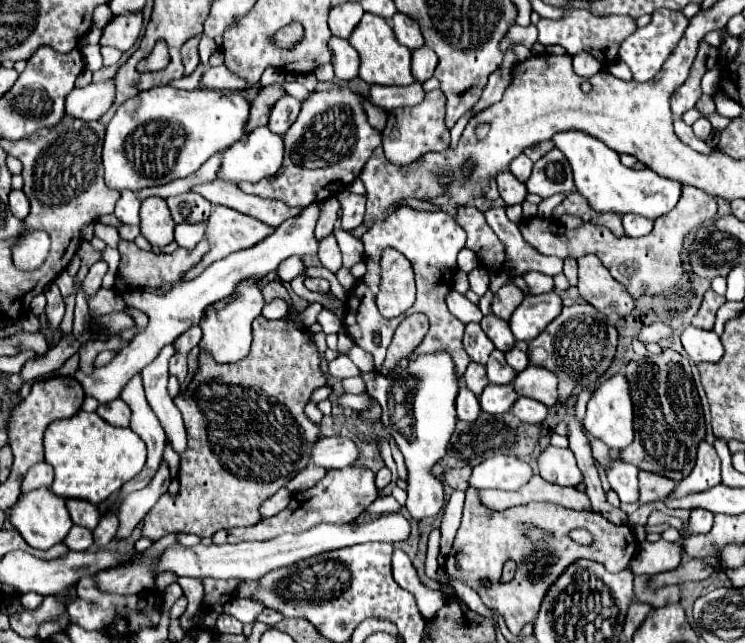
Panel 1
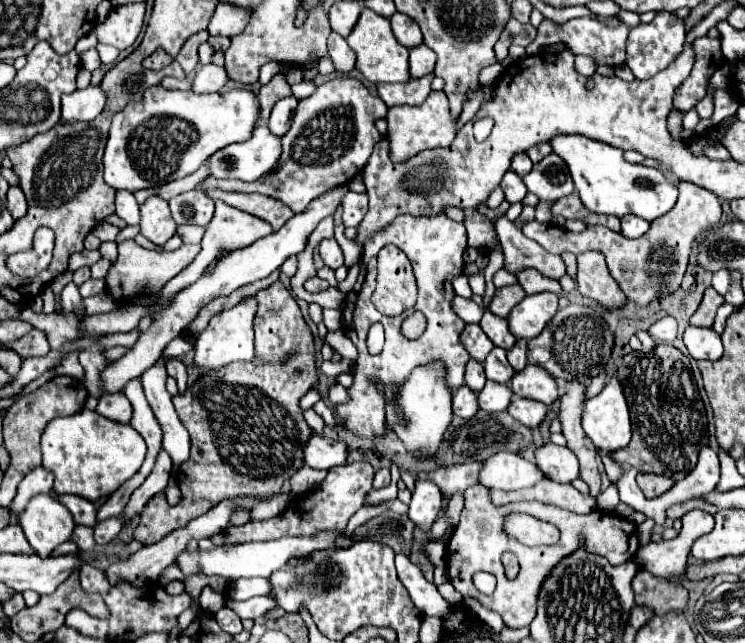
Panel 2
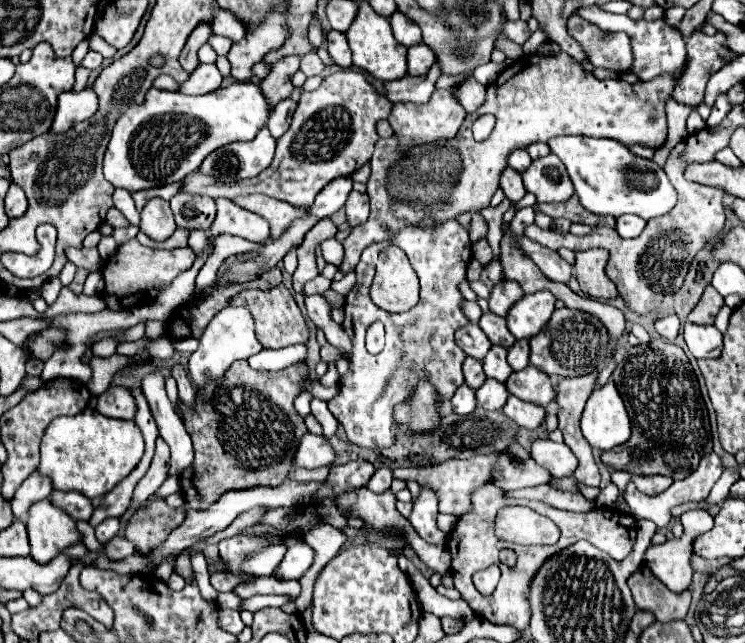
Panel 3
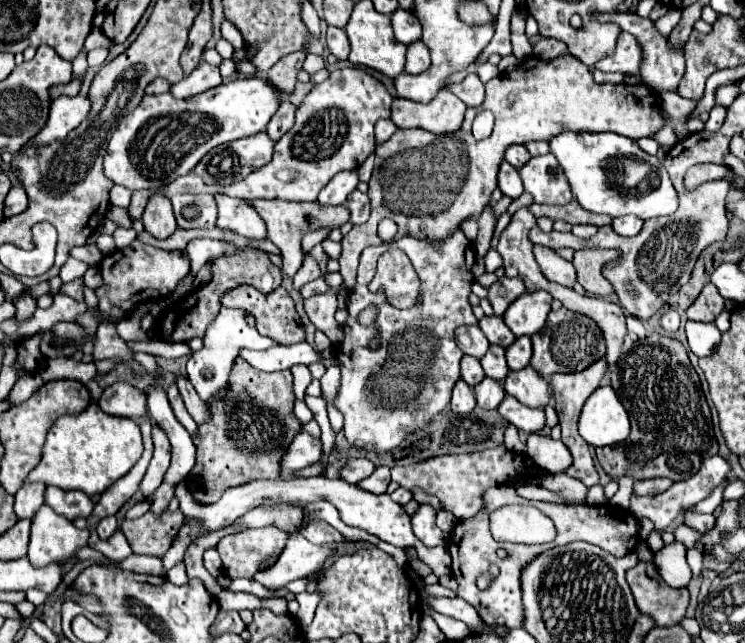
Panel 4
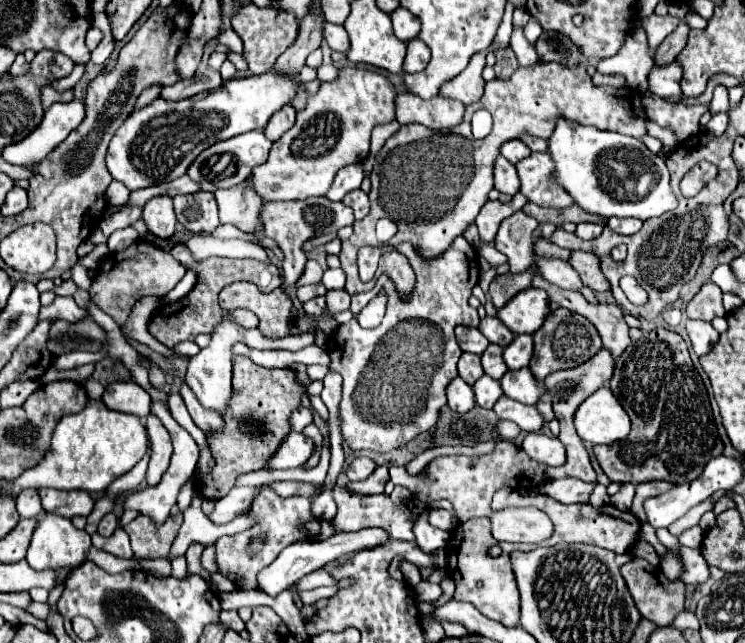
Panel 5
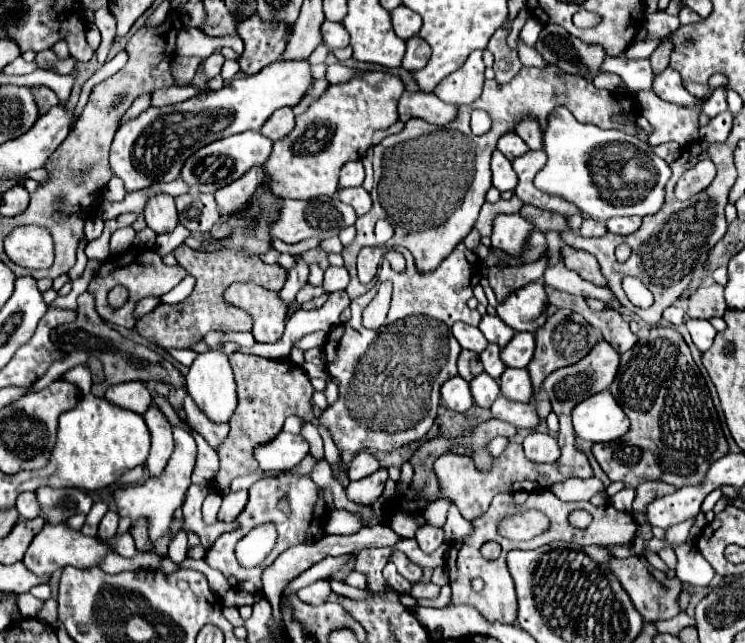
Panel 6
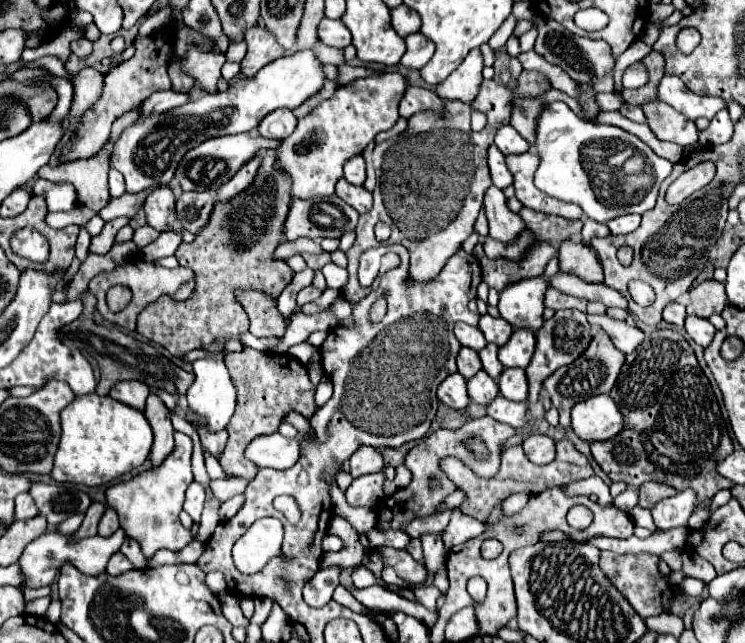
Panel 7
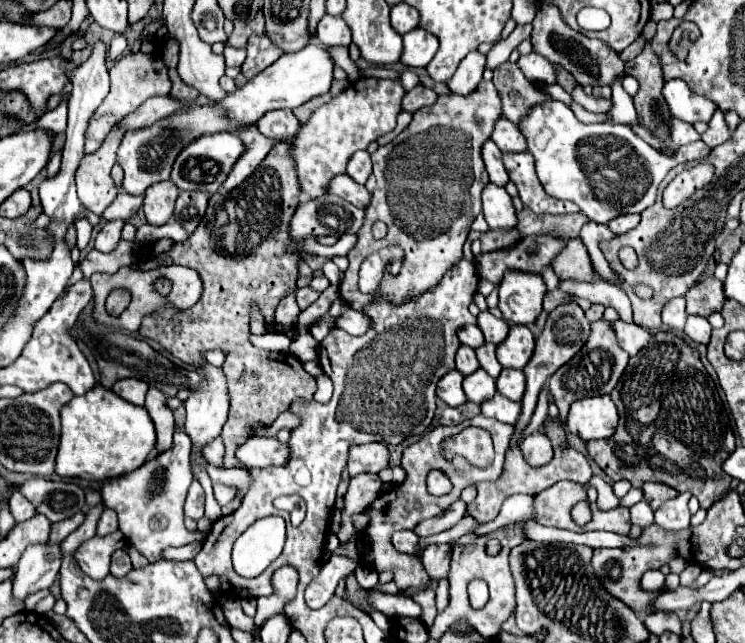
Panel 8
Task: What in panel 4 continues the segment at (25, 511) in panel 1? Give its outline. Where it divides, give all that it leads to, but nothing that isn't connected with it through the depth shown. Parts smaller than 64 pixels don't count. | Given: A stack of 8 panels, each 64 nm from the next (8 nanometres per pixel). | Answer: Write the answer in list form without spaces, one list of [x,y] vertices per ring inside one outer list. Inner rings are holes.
[[[46,504],[32,516],[28,560],[32,566],[66,562],[88,542],[88,530],[78,530],[70,520],[52,512]]]

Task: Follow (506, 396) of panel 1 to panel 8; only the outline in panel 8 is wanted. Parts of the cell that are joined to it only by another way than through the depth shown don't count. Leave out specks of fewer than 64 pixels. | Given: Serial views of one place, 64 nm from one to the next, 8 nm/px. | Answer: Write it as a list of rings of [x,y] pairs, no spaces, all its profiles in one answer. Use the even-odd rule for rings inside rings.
[[[478,368],[474,374],[464,378],[464,392],[470,402],[482,404],[484,400],[490,400],[496,394],[494,378],[488,376],[482,368]]]

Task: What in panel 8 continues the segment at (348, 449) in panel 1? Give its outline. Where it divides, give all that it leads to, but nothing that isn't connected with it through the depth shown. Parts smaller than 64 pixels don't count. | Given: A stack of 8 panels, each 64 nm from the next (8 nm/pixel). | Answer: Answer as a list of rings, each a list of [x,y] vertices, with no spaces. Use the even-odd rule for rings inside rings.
[[[252,436],[246,444],[236,450],[236,458],[242,464],[248,464],[252,470],[266,466],[288,464],[290,448],[286,442],[280,442],[276,436]]]

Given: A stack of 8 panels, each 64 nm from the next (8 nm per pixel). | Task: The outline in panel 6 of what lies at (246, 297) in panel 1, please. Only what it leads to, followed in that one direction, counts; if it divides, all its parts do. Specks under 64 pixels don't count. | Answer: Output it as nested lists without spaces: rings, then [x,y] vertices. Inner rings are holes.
[[[312,332],[312,334],[306,334],[302,336],[300,340],[294,342],[294,348],[300,348],[300,350],[310,350],[310,348],[316,348],[316,346],[322,346],[324,340],[326,340],[326,332]],[[216,344],[208,352],[202,352],[196,356],[192,362],[188,374],[186,374],[186,390],[194,398],[194,402],[204,408],[204,412],[214,420],[214,422],[228,422],[230,416],[234,414],[236,408],[236,384],[234,384],[234,374],[230,370],[228,354],[222,352],[222,344]]]

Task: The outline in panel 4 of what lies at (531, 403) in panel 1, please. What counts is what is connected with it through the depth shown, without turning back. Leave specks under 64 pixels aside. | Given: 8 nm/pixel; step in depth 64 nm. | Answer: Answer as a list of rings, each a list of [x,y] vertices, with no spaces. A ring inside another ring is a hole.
[[[506,396],[500,404],[498,412],[516,428],[524,432],[538,432],[544,426],[544,410],[542,408],[530,408],[520,404],[514,396]]]

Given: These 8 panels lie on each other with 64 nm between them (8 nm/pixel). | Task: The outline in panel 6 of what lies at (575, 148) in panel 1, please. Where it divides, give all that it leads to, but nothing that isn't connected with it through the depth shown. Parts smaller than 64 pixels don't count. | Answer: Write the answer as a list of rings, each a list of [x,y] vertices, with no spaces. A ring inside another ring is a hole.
[[[556,108],[548,120],[548,128],[544,132],[544,152],[548,154],[546,166],[536,176],[536,186],[544,192],[558,194],[568,202],[576,204],[584,214],[598,222],[606,222],[612,216],[648,216],[656,214],[664,202],[664,186],[670,178],[668,164],[658,158],[652,148],[634,134],[626,134],[622,130],[602,130],[592,124],[578,122],[566,108]]]

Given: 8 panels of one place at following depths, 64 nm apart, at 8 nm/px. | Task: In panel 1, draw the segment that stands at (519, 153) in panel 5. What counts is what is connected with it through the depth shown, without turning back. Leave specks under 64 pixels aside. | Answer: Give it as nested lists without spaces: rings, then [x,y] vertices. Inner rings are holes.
[[[520,154],[518,158],[514,158],[514,160],[510,162],[510,172],[512,172],[516,178],[520,178],[520,182],[526,182],[528,176],[530,176],[530,172],[532,172],[532,160],[530,160],[528,156]]]

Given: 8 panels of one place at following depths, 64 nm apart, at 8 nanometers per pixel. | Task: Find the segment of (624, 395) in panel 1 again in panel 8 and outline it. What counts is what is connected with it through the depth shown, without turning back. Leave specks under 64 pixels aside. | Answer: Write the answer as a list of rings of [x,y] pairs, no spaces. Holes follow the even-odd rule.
[[[590,396],[570,406],[568,428],[582,440],[610,438],[618,426],[618,410],[610,396]]]

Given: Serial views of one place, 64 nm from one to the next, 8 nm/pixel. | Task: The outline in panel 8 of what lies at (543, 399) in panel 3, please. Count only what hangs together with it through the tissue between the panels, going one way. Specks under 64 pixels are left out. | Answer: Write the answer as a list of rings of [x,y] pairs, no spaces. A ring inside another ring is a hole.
[[[502,370],[502,374],[496,378],[496,388],[502,396],[520,402],[526,390],[526,378],[522,370]]]

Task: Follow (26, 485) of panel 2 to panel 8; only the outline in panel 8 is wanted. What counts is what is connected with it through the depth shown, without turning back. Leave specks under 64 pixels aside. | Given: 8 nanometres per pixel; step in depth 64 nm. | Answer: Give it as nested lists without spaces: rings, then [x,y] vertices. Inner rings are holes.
[[[18,490],[10,496],[10,512],[16,518],[16,522],[24,522],[36,514],[36,508],[30,500],[26,500]]]

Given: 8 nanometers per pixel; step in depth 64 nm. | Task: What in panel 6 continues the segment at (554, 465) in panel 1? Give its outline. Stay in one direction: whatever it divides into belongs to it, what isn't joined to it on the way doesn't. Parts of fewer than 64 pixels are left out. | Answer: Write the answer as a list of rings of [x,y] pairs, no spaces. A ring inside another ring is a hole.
[[[532,432],[524,438],[524,452],[532,462],[554,462],[560,458],[560,446],[554,436]]]

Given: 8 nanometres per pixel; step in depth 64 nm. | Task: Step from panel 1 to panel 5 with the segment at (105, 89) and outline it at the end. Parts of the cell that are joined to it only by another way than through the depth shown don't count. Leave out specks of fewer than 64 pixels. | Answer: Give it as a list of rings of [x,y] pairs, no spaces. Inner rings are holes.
[[[84,100],[52,104],[44,114],[42,124],[22,142],[6,146],[2,158],[10,164],[20,166],[44,160],[48,152],[52,152],[84,120],[84,114],[86,114]]]

